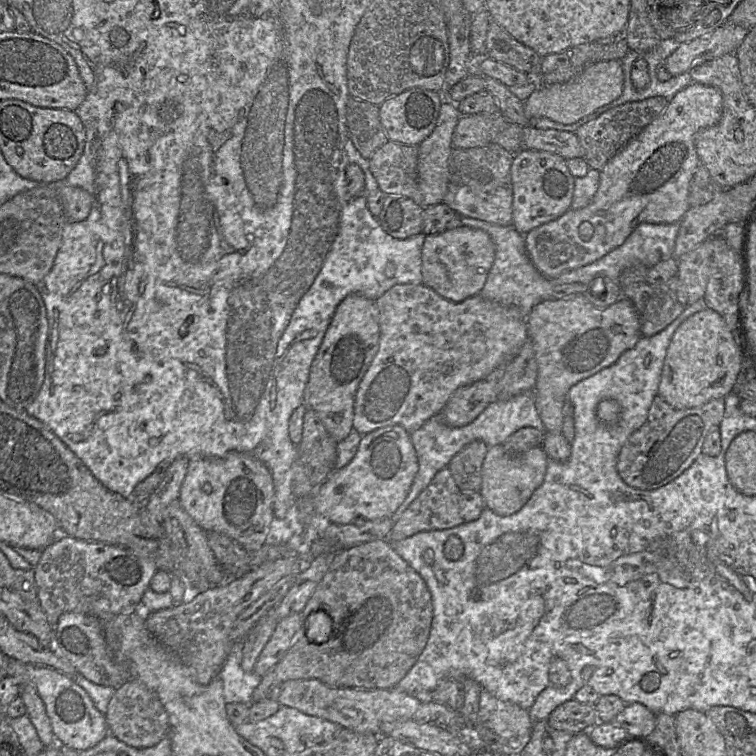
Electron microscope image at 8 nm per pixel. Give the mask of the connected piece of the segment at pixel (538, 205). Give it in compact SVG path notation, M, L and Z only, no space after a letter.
M521 149L511 163L512 186L512 226L522 235L538 226L553 221L563 215L571 207L574 177L570 174L566 160L551 152Z

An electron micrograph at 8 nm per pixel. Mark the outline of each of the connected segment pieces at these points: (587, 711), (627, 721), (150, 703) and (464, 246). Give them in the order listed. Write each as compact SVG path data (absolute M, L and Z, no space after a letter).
M574 699L558 706L547 719L548 725L572 735L588 733L599 723L595 705L581 704Z
M640 703L627 704L610 723L625 729L630 738L645 739L656 726L656 715Z
M129 680L116 689L104 714L109 734L134 748L158 744L169 731L169 717L158 696L138 681Z
M461 225L439 234L426 235L421 253L422 284L449 301L463 301L482 290L494 258L495 245L484 230Z

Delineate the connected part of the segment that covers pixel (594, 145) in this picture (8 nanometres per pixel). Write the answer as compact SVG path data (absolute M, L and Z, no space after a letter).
M661 96L650 97L642 101L628 102L609 109L596 119L581 125L574 133L583 150L583 158L589 168L599 171L615 153L658 117L667 104L668 101Z

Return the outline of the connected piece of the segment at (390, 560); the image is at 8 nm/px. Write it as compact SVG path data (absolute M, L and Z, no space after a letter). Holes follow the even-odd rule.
M374 540L342 549L331 557L328 571L301 612L299 635L285 656L261 676L252 702L270 700L276 687L287 681L301 679L317 679L337 688L394 688L423 651L429 637L432 617L432 599L426 583L395 552L389 540ZM319 610L326 612L332 622L330 635L324 642L311 641L306 634L308 617Z

